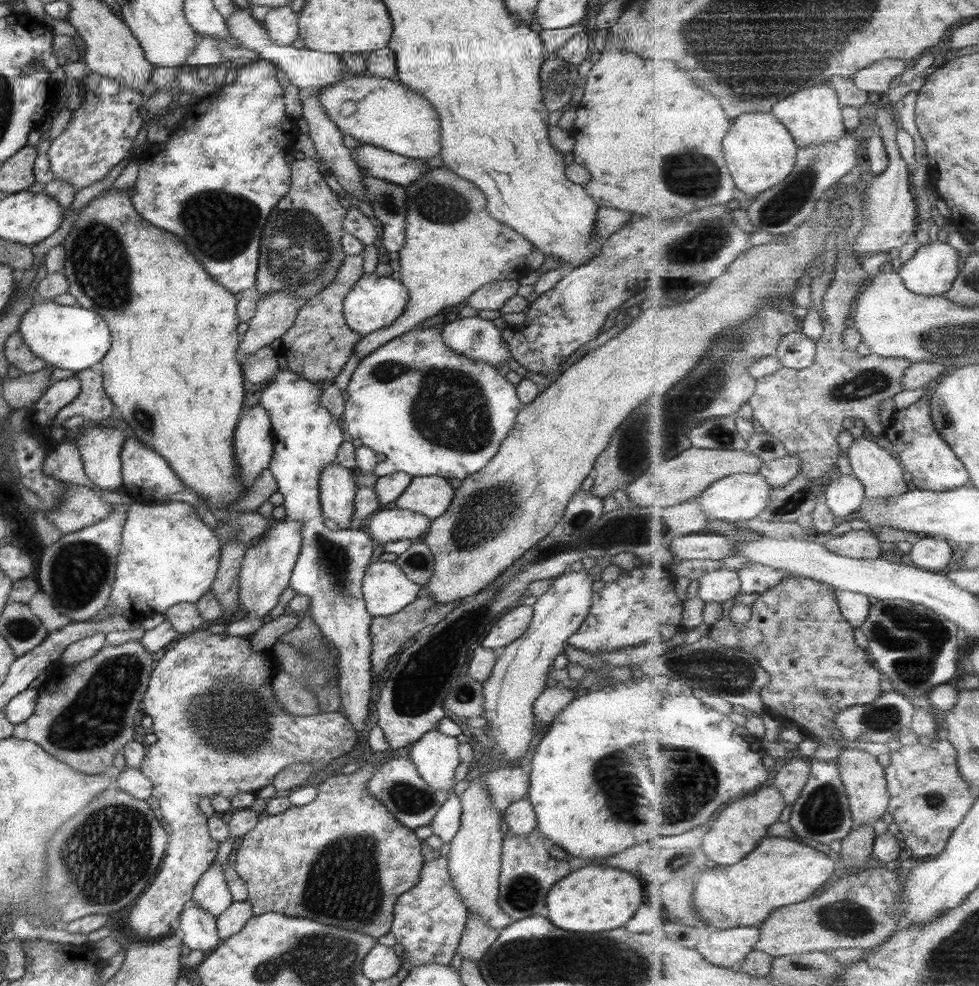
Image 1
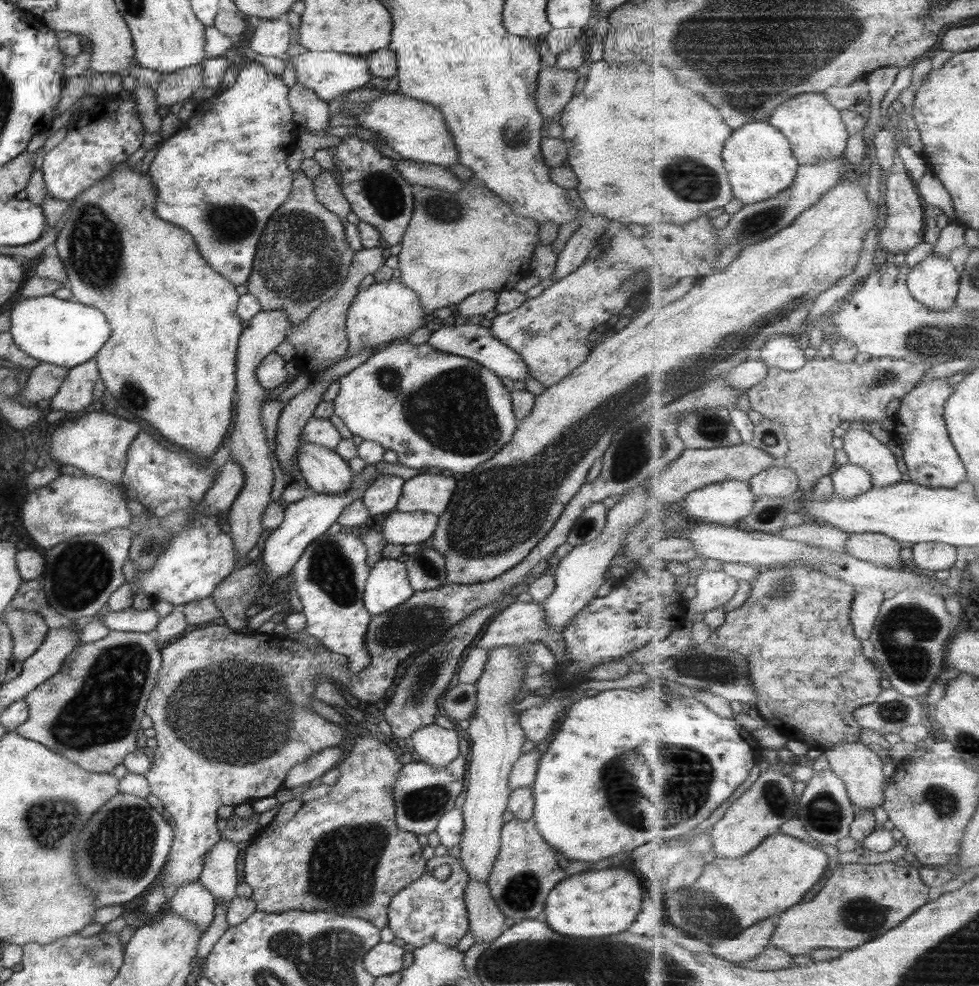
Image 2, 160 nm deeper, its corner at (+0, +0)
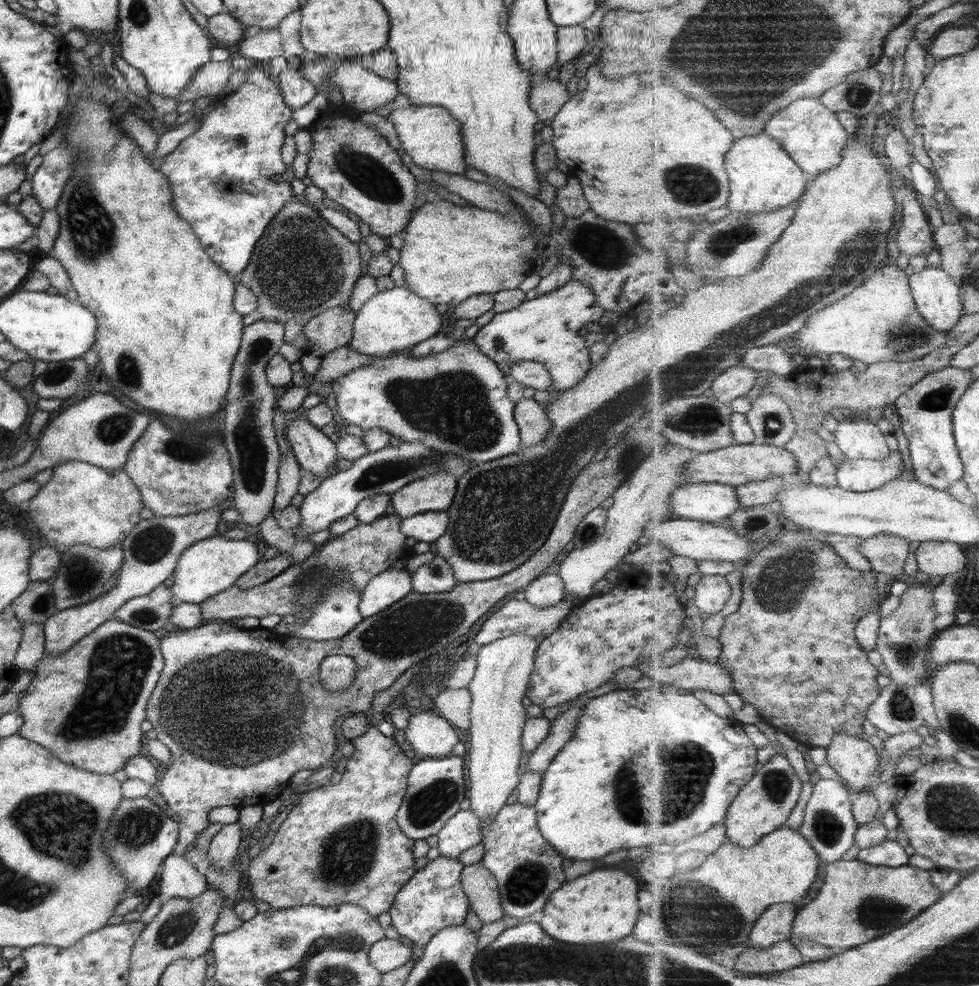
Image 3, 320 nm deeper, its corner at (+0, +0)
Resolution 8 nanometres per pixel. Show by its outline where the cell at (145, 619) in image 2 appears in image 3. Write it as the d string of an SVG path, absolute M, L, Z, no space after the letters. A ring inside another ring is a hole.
M159 584L145 596L126 600L125 604L113 613L113 619L134 628L153 632L168 623L171 617L171 602L175 600L169 587Z

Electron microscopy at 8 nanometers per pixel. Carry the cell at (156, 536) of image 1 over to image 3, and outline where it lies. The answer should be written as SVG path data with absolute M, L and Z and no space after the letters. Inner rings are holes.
M220 535L198 540L180 554L176 568L172 572L173 582L169 588L177 603L199 605L203 600L233 587L233 582L253 568L262 558L257 546L247 539L226 539Z

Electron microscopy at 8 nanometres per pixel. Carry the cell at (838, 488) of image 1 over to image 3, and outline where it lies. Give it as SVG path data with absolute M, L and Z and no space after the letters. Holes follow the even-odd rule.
M891 451L885 460L843 459L837 473L838 485L853 492L869 492L904 477L903 469L899 451Z

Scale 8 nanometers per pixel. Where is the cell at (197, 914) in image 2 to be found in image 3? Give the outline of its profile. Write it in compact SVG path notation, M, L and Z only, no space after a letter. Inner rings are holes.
M176 849L163 860L158 891L163 900L175 897L190 899L203 892L205 887L205 877Z

